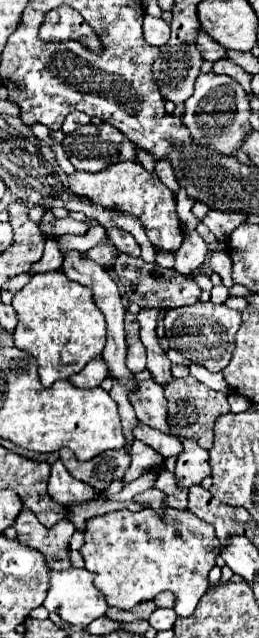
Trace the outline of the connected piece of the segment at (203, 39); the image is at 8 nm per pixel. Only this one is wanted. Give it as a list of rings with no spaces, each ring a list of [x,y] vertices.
[[[200,28],[198,34],[196,34],[196,48],[200,50],[200,54],[202,54],[204,60],[216,62],[216,60],[220,60],[220,58],[226,58],[226,48],[222,48],[220,44],[216,44],[216,40],[212,40],[212,38],[204,32],[204,28]]]

